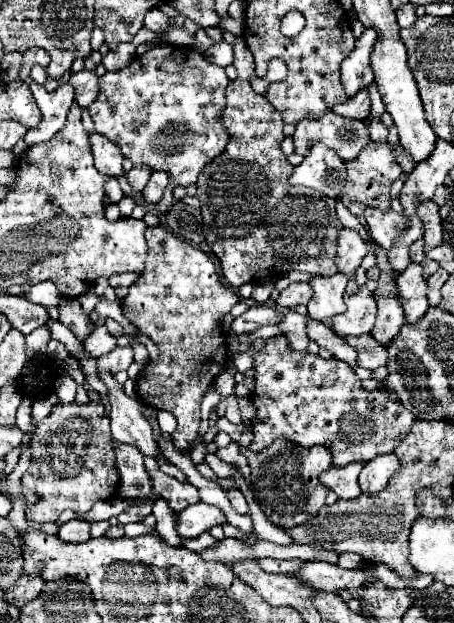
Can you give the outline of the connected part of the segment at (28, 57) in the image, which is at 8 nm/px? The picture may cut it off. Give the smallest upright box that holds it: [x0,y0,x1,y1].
[19,48,49,80]

